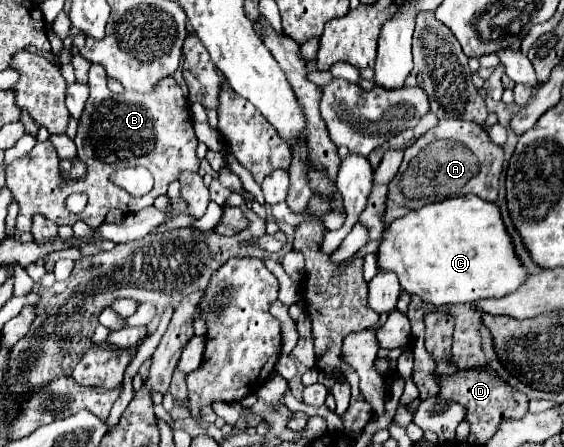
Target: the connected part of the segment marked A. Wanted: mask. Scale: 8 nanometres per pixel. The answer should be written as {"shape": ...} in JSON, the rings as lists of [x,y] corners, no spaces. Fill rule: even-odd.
{"shape":[[[443,119],[405,149],[401,169],[389,183],[383,223],[387,225],[411,209],[419,209],[447,197],[475,193],[485,201],[495,201],[501,165],[503,149],[491,141],[489,133],[481,125],[457,119]]]}

